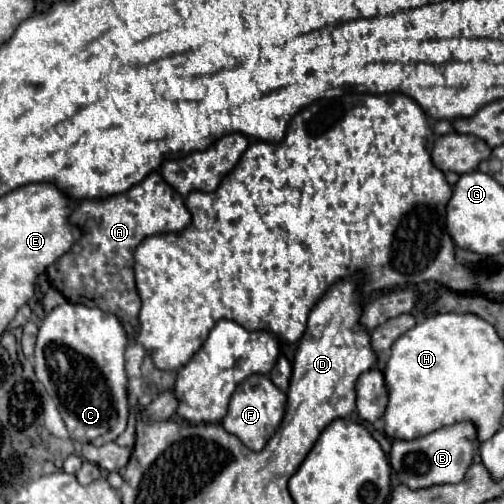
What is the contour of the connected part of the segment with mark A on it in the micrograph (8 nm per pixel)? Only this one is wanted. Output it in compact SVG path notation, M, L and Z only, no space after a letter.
M151 172L145 180L123 194L73 204L69 224L81 228L81 238L45 270L49 284L71 304L101 308L115 314L121 324L139 328L141 300L135 286L133 254L143 238L181 232L191 224L191 214L185 208L183 196L177 194L159 172Z

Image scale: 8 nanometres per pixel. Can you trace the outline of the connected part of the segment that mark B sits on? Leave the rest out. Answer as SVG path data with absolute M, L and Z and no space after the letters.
M459 422L453 426L445 426L441 430L435 430L421 438L395 440L389 452L389 462L401 484L409 486L411 490L419 490L435 484L461 482L477 450L479 450L477 426L473 422Z

